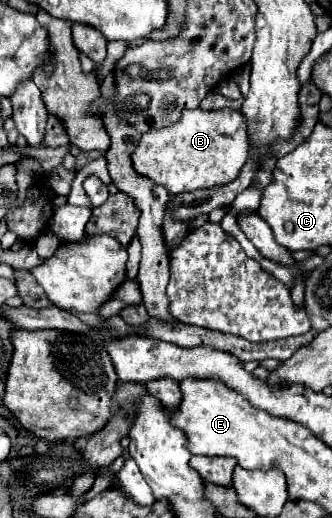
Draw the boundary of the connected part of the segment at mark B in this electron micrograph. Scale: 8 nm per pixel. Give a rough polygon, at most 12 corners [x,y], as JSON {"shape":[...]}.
{"shape":[[184,111],[152,129],[134,169],[172,195],[234,181],[240,111]]}

